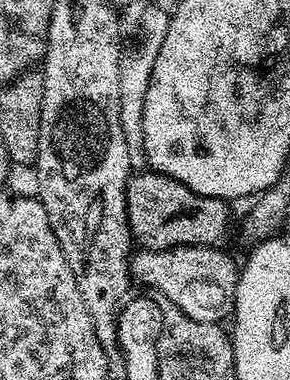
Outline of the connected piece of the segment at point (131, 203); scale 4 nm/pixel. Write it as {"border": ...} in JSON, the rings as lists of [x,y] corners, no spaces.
{"border":[[[152,169],[135,173],[126,184],[126,215],[133,241],[148,250],[173,246],[218,246],[230,226],[227,199],[192,192],[180,180]]]}

